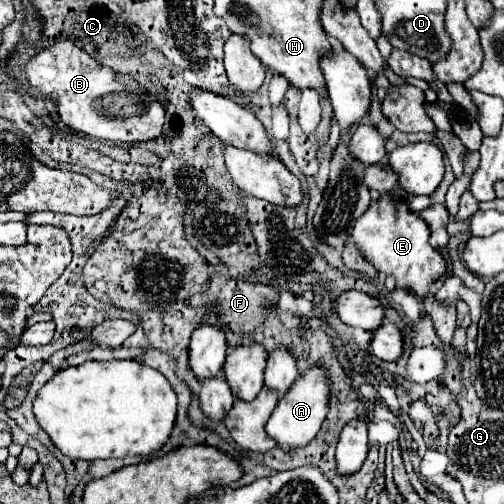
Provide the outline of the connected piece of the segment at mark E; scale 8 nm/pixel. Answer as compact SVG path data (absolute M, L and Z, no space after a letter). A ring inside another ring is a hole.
M382 195L378 199L378 205L370 207L366 215L358 219L350 239L378 273L382 273L384 277L394 277L396 289L408 289L412 295L424 299L428 297L432 283L444 277L450 269L450 263L442 257L442 253L430 247L428 237L430 231L426 223L418 215L410 213L404 201Z

